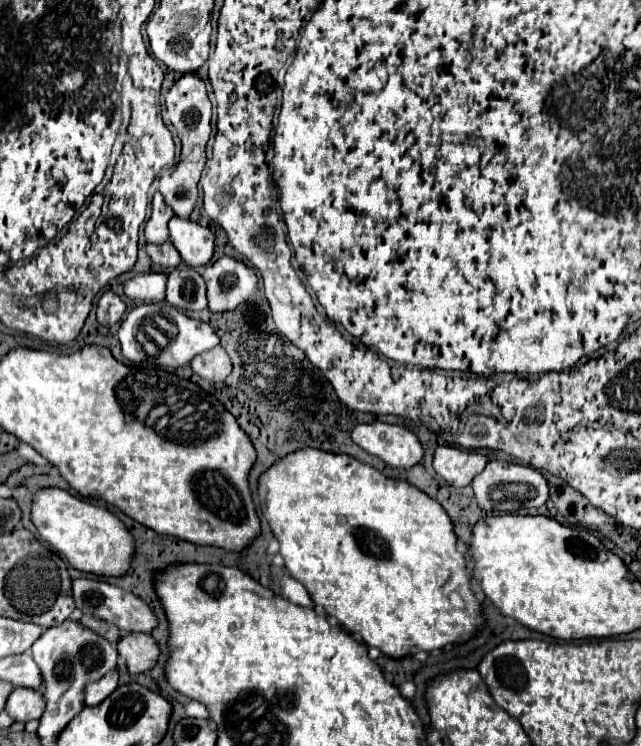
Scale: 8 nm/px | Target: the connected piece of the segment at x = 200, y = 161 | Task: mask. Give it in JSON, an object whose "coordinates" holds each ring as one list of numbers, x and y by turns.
{"coordinates":[[183,74,167,92,165,96,165,106,167,106,167,114,169,114,169,122,175,126,177,136,181,140,181,158,179,164,175,166,175,170,171,172,169,178,161,176,159,178,159,192,163,194,167,206,173,208,175,216,179,218,189,218,189,214,193,212,199,192,197,192,197,184,205,166,205,146,207,140,211,136,211,102,207,98,207,90,205,90,205,82,195,74]]}

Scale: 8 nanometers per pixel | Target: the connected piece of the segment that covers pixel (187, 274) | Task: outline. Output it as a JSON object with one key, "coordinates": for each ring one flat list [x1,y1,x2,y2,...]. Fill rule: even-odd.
{"coordinates":[[179,266,169,274,167,302,179,310,203,310,207,308,203,276,189,266]]}

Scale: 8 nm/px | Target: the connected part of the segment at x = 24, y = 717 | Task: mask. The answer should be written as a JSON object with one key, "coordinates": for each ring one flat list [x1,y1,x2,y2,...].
{"coordinates":[[15,688,5,704,5,712,15,722,29,722,39,720,43,714,43,698,39,690,33,688]]}

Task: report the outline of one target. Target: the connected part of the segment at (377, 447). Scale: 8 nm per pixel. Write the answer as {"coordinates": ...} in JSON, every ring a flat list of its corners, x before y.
{"coordinates":[[383,422,357,424,351,438,365,452,381,458,391,468,411,468,423,458,423,448,417,436,403,428]]}

